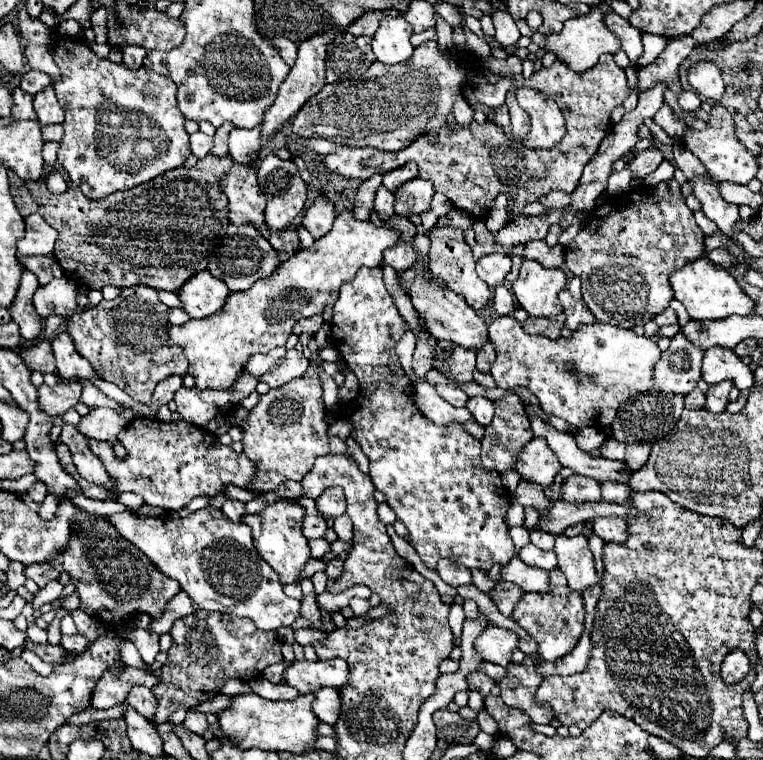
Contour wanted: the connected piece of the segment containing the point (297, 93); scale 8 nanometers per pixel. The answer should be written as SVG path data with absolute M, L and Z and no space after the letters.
M328 30L326 34L314 36L314 38L302 42L302 44L298 46L298 60L296 60L296 64L292 66L292 70L290 70L290 74L286 76L286 80L280 84L278 98L276 98L274 104L272 104L270 108L266 108L266 112L264 112L264 118L262 118L262 124L260 124L260 128L262 128L262 142L268 142L274 134L278 134L278 132L284 128L284 124L286 124L288 120L292 120L292 118L296 116L296 112L298 112L310 98L314 98L314 96L322 90L322 86L326 84L326 78L324 78L326 44L330 44L330 40L334 38L336 32L338 32L338 30Z

